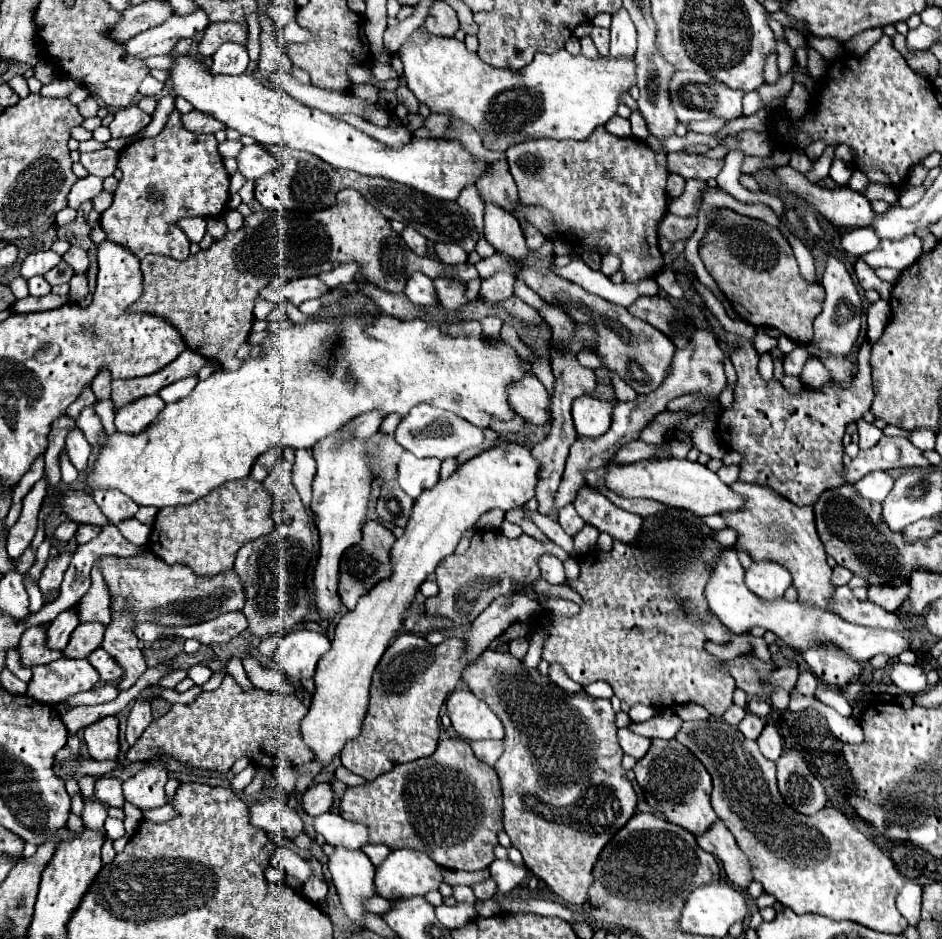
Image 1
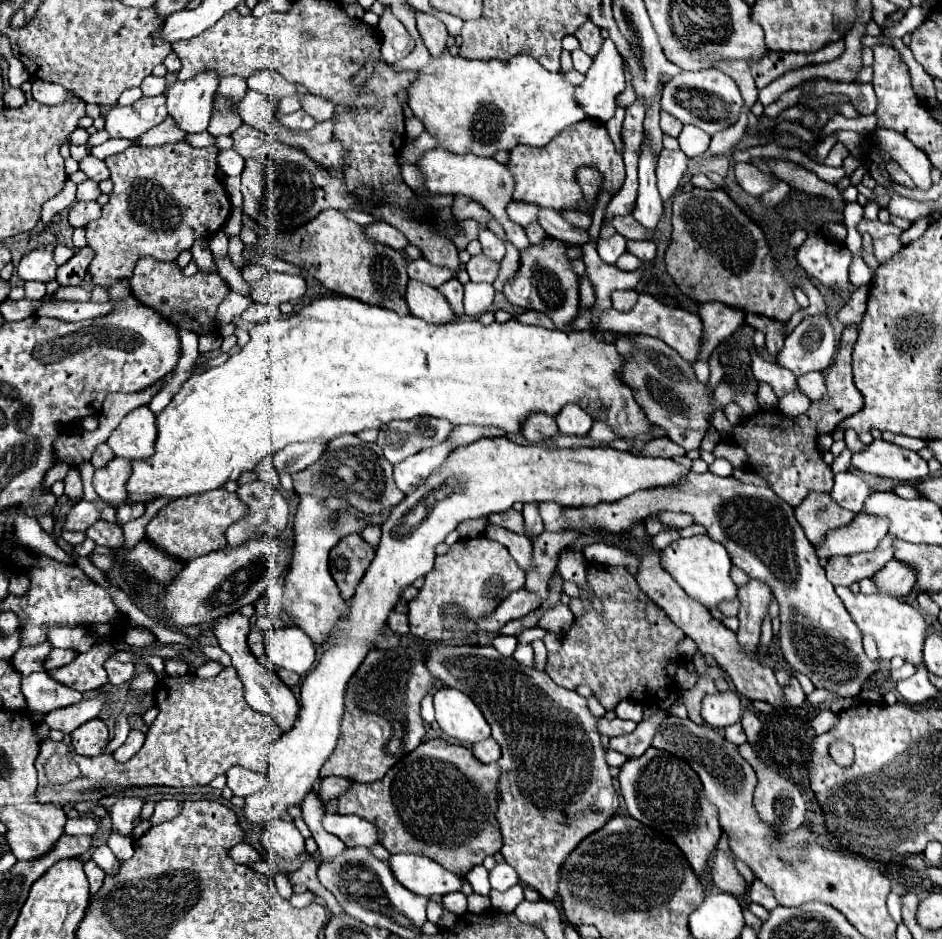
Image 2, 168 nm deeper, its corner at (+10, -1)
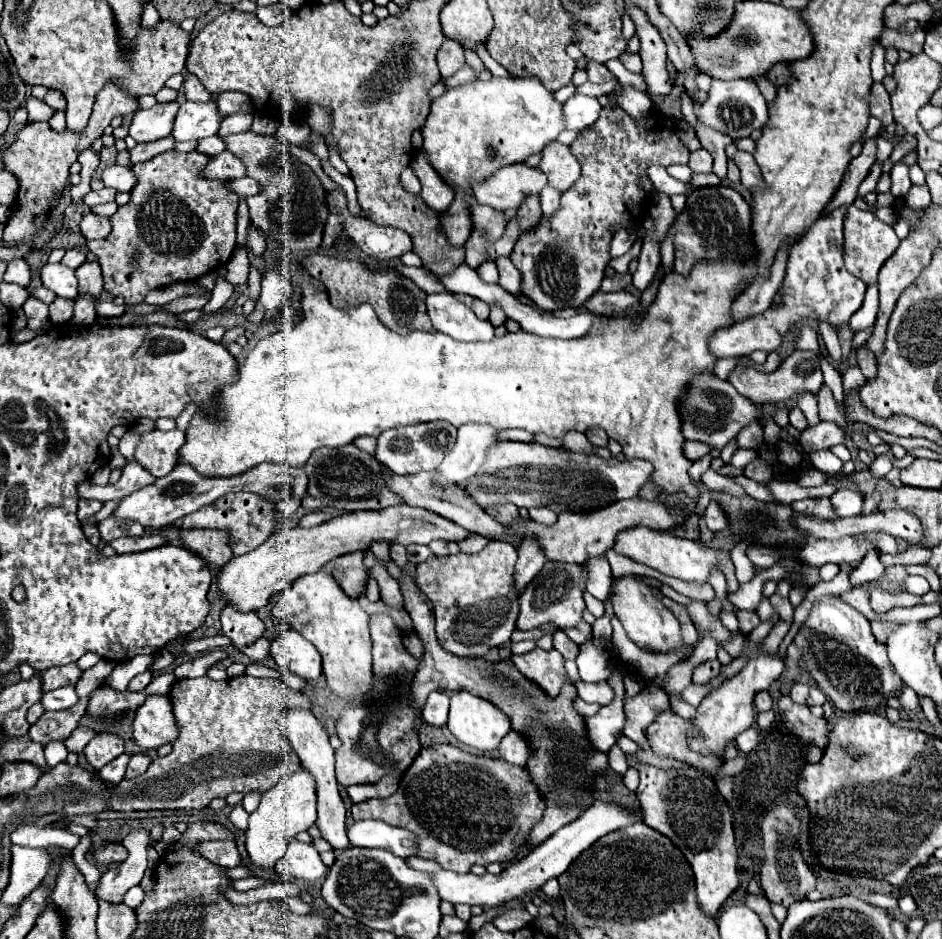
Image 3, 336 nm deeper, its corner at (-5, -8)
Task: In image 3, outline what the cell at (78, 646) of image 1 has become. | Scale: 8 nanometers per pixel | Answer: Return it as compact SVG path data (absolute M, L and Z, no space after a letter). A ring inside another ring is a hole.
M75 662L73 664L65 664L65 666L53 666L53 668L45 670L45 672L41 672L43 690L59 688L63 684L77 684L81 674L83 674L83 670Z

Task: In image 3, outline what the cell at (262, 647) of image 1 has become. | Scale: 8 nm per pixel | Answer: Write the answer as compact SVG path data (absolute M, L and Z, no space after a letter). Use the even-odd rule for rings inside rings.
M263 636L263 638L259 638L257 642L253 642L251 646L241 648L241 652L247 654L253 662L265 662L265 658L269 656L269 646L271 646L271 640Z

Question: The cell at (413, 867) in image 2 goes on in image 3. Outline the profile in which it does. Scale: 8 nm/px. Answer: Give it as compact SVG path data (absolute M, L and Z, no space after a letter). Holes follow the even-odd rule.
M599 802L599 804L595 804L595 808L589 808L587 812L583 812L583 816L579 816L579 820L563 826L547 842L535 846L521 862L507 864L503 874L499 874L499 876L495 876L495 874L475 876L471 872L457 874L457 872L449 872L449 870L439 870L439 872L433 872L433 884L435 884L441 900L447 900L451 904L469 904L469 906L479 904L483 908L495 908L495 906L505 904L507 900L521 898L533 890L539 890L549 878L557 878L559 874L563 874L569 868L569 864L583 850L587 850L593 842L597 842L601 836L615 832L619 828L625 828L627 824L633 824L637 820L641 820L639 810L629 812L627 808L621 808L613 802Z

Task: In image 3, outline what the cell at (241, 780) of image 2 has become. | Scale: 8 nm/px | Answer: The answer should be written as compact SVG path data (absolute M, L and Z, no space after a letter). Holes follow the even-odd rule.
M251 790L251 792L247 792L245 798L243 798L243 808L245 808L247 812L253 812L253 810L259 806L259 802L261 802L261 792L259 792L259 790Z

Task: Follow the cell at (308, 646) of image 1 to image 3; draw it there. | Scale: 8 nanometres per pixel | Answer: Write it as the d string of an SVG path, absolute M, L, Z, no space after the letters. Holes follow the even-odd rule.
M293 628L281 632L271 642L269 653L283 670L289 670L305 680L317 680L323 672L317 648Z

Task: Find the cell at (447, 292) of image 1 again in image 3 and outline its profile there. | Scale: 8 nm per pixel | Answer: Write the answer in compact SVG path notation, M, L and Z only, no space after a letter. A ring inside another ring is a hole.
M455 294L455 298L459 298L465 306L469 306L479 318L487 320L487 316L489 316L489 306L487 306L483 300L479 300L479 298L471 298L471 296L467 296L467 294Z

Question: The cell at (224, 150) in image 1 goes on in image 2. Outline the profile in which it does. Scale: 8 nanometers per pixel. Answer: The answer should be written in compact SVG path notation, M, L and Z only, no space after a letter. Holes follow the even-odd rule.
M204 131L204 133L196 133L196 135L186 135L184 141L188 145L192 145L192 147L210 147L212 141L214 141L214 137L208 131Z

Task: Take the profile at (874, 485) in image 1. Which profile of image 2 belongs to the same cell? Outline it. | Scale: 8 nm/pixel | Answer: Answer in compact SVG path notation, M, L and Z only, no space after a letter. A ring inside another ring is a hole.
M842 471L834 476L834 487L830 491L830 497L844 509L858 513L862 509L864 499L872 493L868 483L858 477L856 473Z

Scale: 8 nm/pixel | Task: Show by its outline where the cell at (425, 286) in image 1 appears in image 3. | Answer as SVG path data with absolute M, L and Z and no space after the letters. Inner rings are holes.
M451 292L429 294L425 302L431 324L437 332L449 334L451 338L461 342L477 342L493 338L493 324L489 320L479 320Z

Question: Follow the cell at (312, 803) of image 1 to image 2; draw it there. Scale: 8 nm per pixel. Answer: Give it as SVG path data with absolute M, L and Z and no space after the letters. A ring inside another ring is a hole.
M324 777L322 783L320 783L320 789L318 789L318 797L326 803L334 797L340 797L344 791L350 789L350 781L348 779L342 779L342 777Z

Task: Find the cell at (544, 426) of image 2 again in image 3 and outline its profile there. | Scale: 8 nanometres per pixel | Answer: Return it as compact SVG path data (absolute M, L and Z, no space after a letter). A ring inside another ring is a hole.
M575 430L573 432L567 432L563 436L563 448L573 450L573 452L587 452L587 454L603 454L603 456L609 456L607 450L593 446L583 432L575 432Z

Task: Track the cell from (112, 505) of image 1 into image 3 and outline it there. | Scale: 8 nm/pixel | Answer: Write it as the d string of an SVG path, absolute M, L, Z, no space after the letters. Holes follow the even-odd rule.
M127 462L121 478L115 484L97 486L91 480L85 480L81 482L77 492L81 498L95 498L107 502L107 500L121 500L123 496L129 496L131 492L149 486L151 482L155 482L155 478L143 466L139 466L137 462Z

